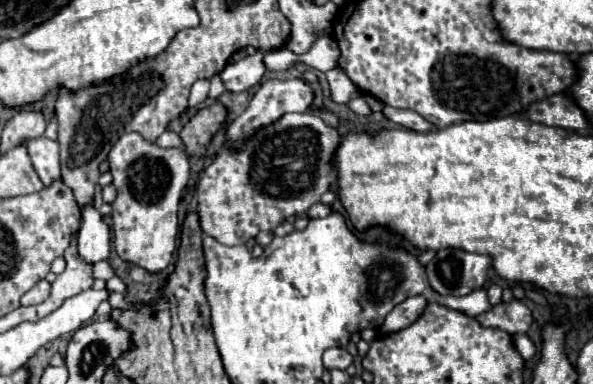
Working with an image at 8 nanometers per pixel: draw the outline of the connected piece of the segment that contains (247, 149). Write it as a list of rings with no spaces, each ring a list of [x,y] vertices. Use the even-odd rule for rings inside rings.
[[[286,113],[278,121],[254,131],[240,147],[222,145],[198,181],[198,215],[204,235],[224,245],[244,245],[260,231],[274,231],[284,219],[306,213],[330,189],[332,179],[336,183],[334,155],[338,145],[338,131],[312,113]]]

